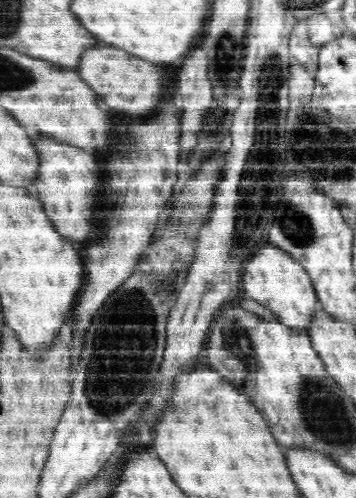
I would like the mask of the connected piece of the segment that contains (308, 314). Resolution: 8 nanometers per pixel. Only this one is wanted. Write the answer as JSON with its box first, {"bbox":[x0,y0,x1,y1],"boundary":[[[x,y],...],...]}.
{"bbox":[245,245,320,334],"boundary":[[[270,245],[262,246],[246,265],[245,297],[257,300],[274,313],[275,321],[296,331],[308,334],[320,310],[319,298],[309,274],[286,252]]]}

